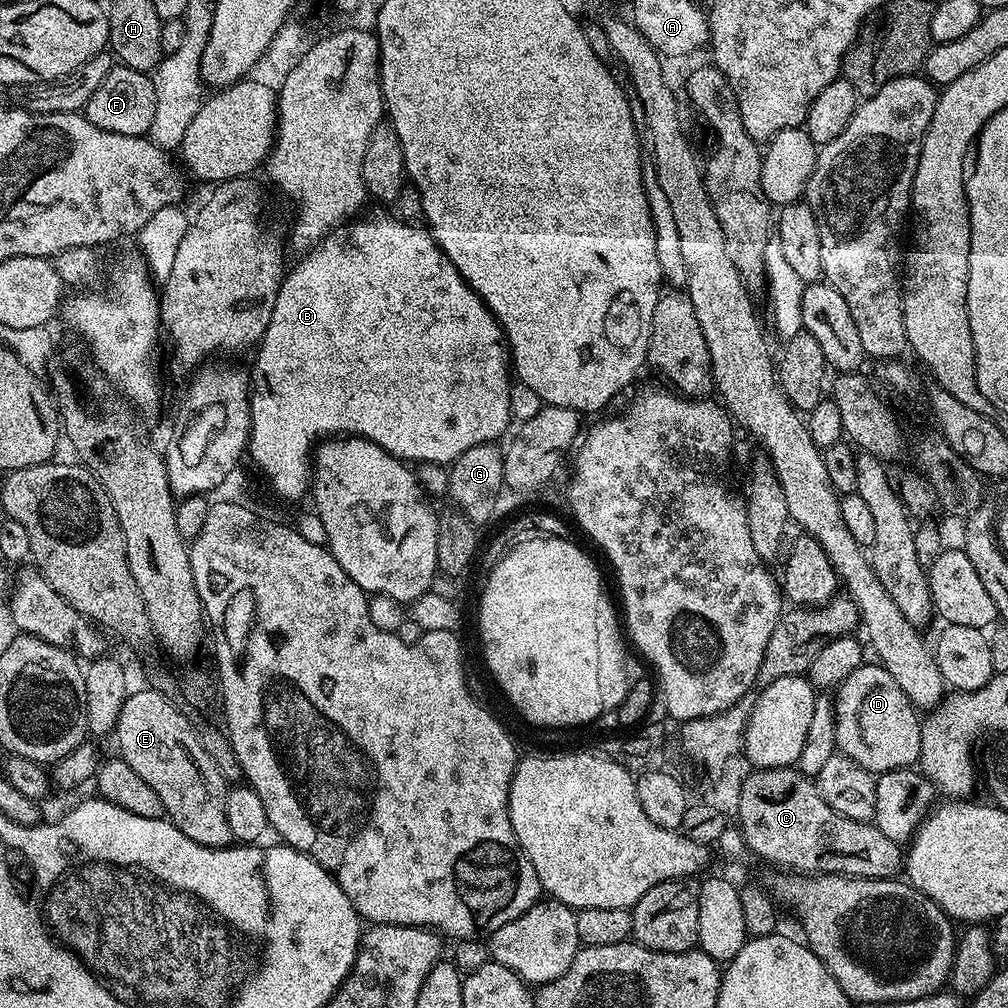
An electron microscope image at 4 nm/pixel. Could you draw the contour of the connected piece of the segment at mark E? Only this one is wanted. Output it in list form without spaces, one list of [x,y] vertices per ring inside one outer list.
[[[147,686],[141,687],[141,692],[129,691],[126,702],[120,711],[120,717],[116,723],[114,741],[120,747],[119,759],[135,770],[138,778],[150,786],[158,794],[158,799],[164,807],[164,816],[171,820],[172,825],[186,838],[194,838],[207,848],[226,848],[233,843],[234,833],[230,830],[230,822],[226,818],[226,806],[230,803],[228,796],[229,785],[223,778],[223,774],[216,768],[210,755],[200,745],[200,737],[197,729],[179,713],[162,693]]]

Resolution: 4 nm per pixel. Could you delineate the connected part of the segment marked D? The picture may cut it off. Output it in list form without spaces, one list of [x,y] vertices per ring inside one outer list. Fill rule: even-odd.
[[[865,662],[850,678],[843,680],[835,689],[834,703],[836,746],[841,755],[848,756],[871,774],[911,768],[919,761],[921,717],[906,698],[902,686],[890,678],[879,662]]]

